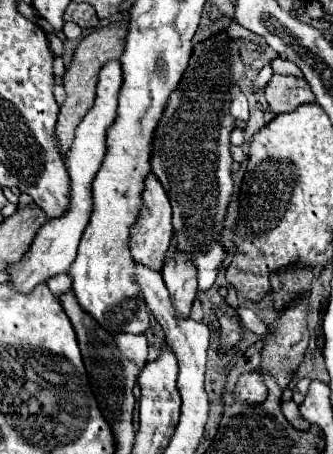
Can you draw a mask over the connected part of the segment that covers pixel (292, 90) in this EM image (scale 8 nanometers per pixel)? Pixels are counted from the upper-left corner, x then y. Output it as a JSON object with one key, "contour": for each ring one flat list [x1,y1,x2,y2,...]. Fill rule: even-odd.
{"contour":[[273,75,271,81,267,83,265,97,269,107,279,115,287,113,291,109,297,109,303,103,315,101,315,95,305,79,297,77,283,77,283,75]]}

